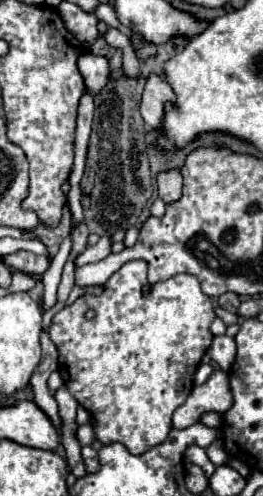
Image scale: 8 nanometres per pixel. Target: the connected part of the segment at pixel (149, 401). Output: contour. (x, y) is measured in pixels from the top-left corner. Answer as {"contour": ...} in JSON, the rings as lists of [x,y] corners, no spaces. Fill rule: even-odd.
{"contour":[[[128,261],[106,281],[100,297],[78,297],[74,305],[58,311],[50,325],[50,339],[56,343],[60,353],[58,371],[68,391],[98,421],[94,427],[96,439],[100,439],[104,445],[118,441],[134,455],[160,445],[168,437],[172,429],[172,413],[190,395],[194,387],[194,373],[204,353],[212,345],[214,335],[210,333],[210,323],[216,317],[212,299],[202,293],[200,281],[194,275],[174,275],[172,279],[154,283],[150,291],[144,293],[142,287],[146,285],[146,263]],[[90,307],[96,311],[94,319],[84,317],[86,309]]]}

